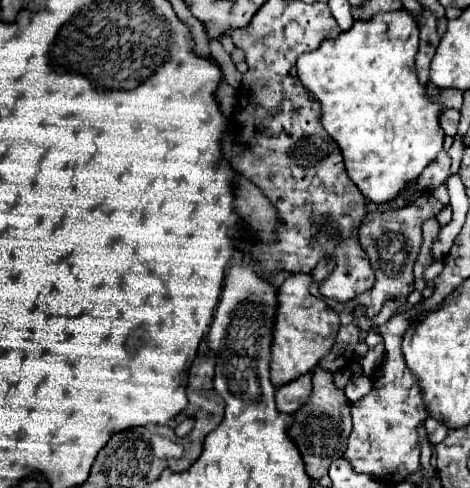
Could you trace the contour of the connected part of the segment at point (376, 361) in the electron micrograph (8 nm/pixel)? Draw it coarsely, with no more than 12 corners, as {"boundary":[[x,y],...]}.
{"boundary":[[384,344],[369,348],[359,360],[364,373],[371,376],[383,358]]}

